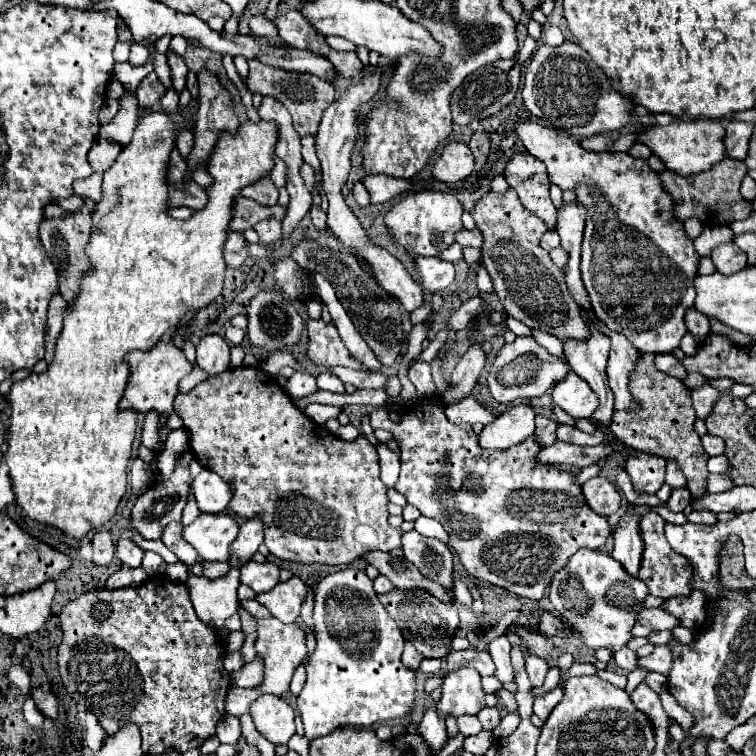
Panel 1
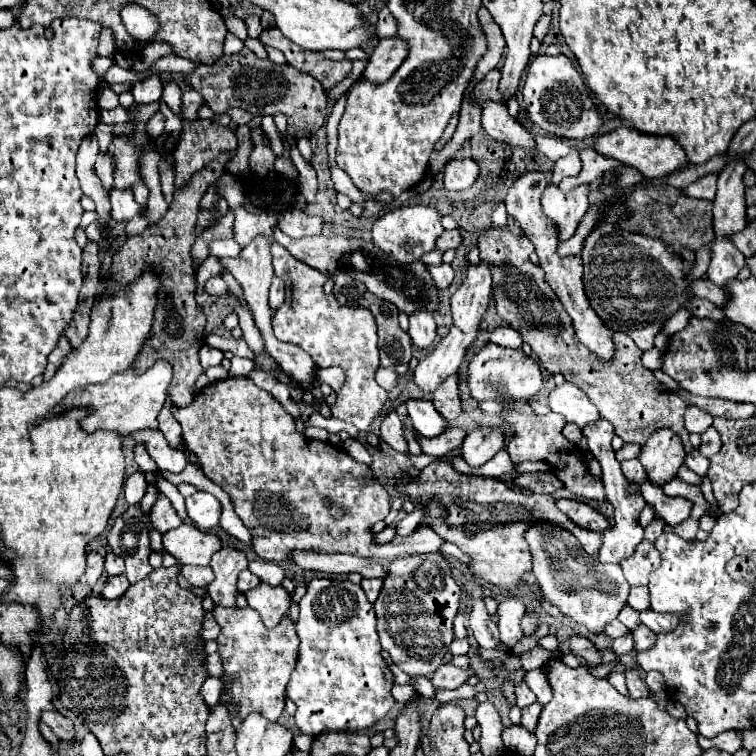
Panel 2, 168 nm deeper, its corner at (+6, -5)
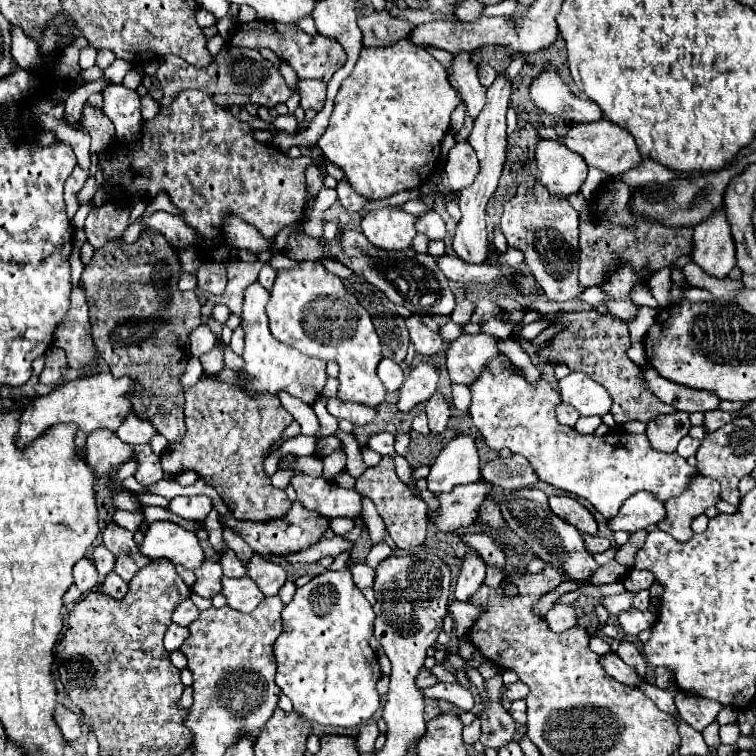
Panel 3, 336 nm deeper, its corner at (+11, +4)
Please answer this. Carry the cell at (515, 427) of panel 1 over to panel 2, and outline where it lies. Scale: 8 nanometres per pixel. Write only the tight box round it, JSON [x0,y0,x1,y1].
[463,428,505,468]

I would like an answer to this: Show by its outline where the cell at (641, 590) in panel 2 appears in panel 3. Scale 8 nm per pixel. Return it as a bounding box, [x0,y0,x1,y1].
[624,569,654,593]

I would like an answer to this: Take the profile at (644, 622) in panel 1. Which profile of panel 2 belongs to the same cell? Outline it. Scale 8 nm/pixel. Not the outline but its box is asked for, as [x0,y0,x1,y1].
[619,606,641,630]

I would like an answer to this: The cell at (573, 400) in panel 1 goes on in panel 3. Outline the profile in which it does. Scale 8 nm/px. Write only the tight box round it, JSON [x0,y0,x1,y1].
[560,373,610,415]

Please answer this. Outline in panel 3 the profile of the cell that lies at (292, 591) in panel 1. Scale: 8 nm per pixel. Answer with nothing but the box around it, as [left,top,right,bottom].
[220,577,264,613]

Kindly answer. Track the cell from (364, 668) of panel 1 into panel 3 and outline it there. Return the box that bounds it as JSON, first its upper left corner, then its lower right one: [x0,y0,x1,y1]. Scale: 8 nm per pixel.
[274,569,380,727]

